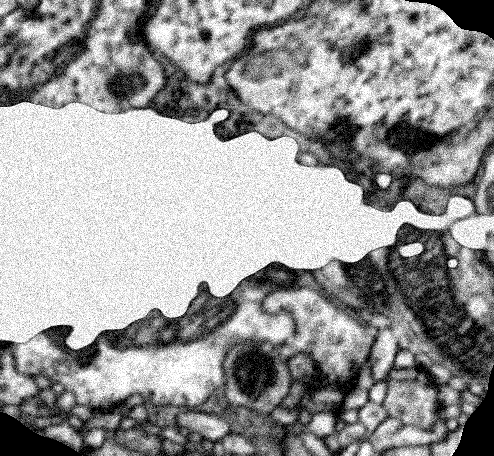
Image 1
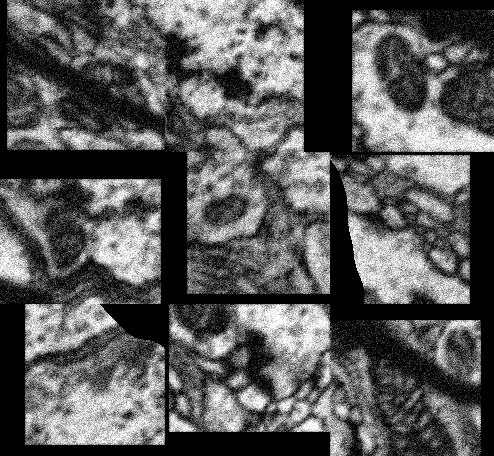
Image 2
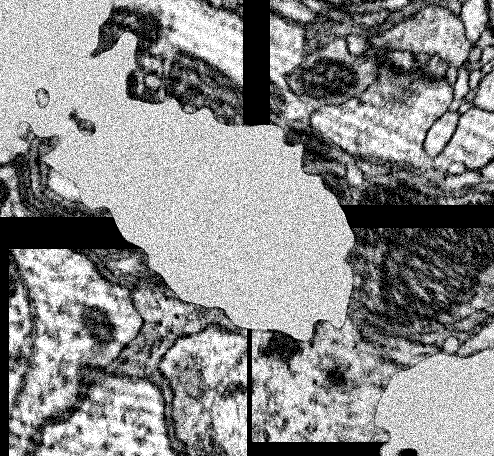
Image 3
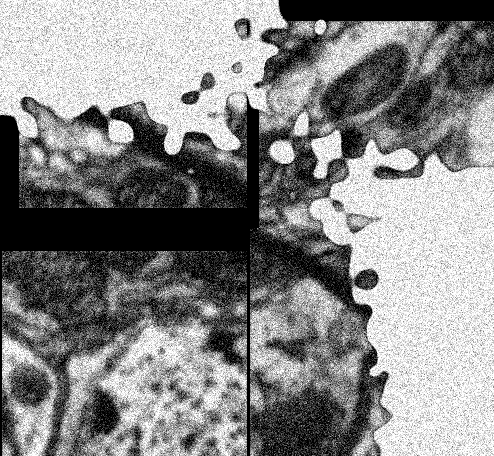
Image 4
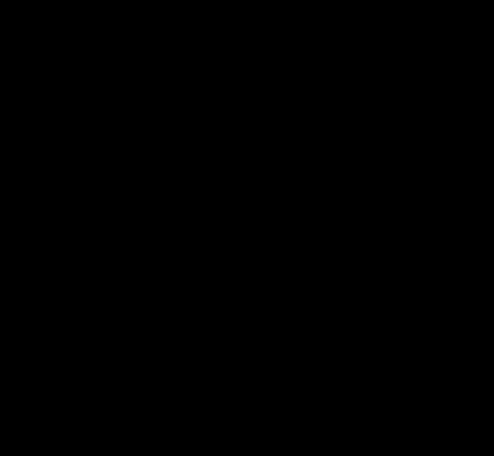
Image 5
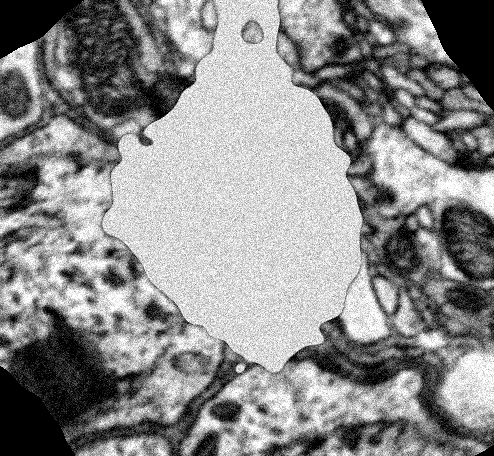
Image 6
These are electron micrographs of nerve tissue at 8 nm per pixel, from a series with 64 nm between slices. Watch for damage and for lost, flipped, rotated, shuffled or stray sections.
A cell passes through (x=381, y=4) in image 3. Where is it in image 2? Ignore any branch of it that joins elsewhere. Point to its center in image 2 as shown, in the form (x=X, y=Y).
(x=181, y=403)

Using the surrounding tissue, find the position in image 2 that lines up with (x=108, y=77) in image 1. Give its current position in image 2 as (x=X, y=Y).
(x=205, y=195)

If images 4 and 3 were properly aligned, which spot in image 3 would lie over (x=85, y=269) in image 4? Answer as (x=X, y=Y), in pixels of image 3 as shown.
(x=413, y=252)

